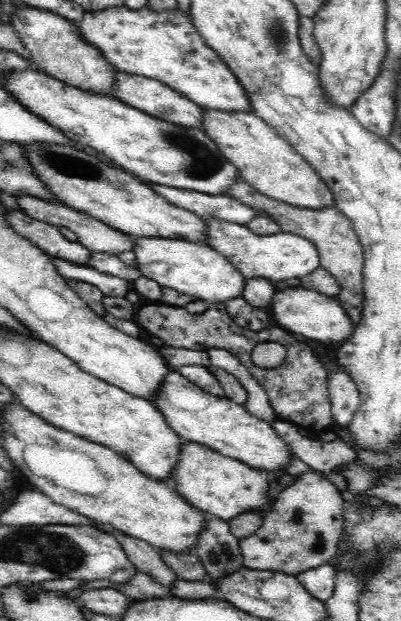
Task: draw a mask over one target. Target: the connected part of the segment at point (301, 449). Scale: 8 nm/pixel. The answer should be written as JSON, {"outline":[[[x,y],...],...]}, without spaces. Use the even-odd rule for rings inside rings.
{"outline":[[[281,419],[273,421],[271,425],[306,465],[310,465],[315,472],[320,472],[340,492],[347,490],[346,480],[341,474],[334,472],[334,467],[356,459],[355,451],[348,443],[340,438],[332,442],[320,441],[299,430],[294,423]]]}

